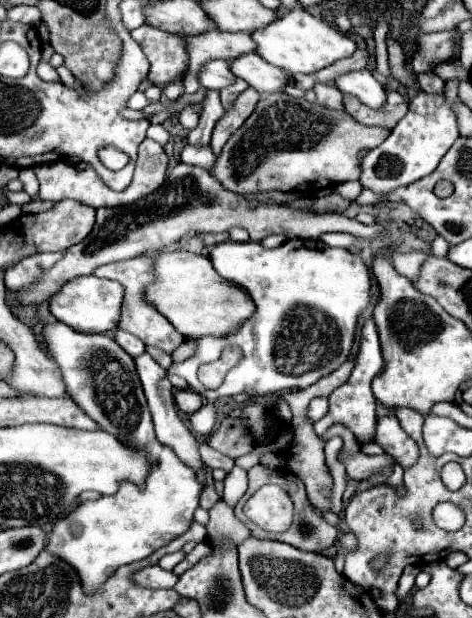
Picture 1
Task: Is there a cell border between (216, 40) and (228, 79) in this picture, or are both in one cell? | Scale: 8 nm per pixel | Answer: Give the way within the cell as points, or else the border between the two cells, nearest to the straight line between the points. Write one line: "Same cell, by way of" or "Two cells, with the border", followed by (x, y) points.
Two cells, with the border (201, 87), (197, 76), (199, 70), (202, 68), (202, 65), (205, 65), (206, 63), (209, 63), (213, 60), (224, 60), (229, 62)

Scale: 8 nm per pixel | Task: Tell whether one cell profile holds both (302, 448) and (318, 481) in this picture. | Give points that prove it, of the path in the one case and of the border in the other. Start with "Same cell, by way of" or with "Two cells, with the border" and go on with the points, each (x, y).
Same cell, by way of (312, 465)

